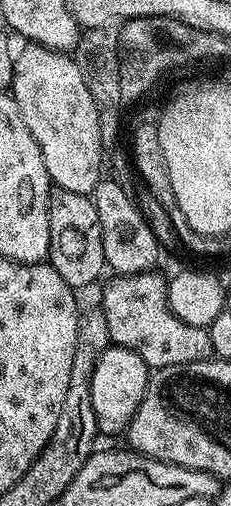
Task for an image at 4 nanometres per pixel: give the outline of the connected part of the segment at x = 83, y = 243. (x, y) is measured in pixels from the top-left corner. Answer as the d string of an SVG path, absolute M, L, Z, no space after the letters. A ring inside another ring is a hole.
M61 189L51 190L48 209L48 233L50 234L50 266L64 277L69 287L81 289L94 283L107 270L104 257L104 237L100 233L100 213L96 213L93 198Z

